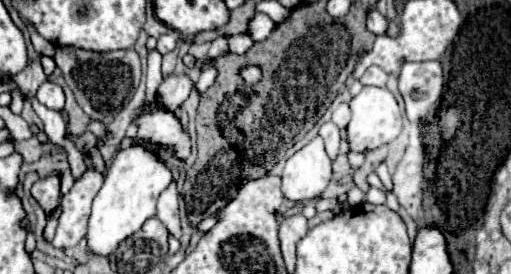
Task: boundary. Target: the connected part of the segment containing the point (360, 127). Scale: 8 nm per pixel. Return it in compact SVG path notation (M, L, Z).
M364 86L362 92L352 98L350 110L352 110L352 120L348 124L348 144L352 152L368 152L378 146L384 146L392 142L402 130L402 112L394 94L388 88Z

